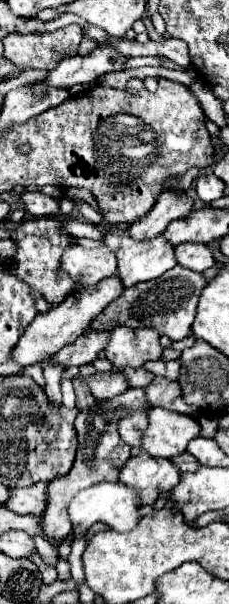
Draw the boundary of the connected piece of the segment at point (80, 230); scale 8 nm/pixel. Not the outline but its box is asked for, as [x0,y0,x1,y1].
[63,219,101,239]

